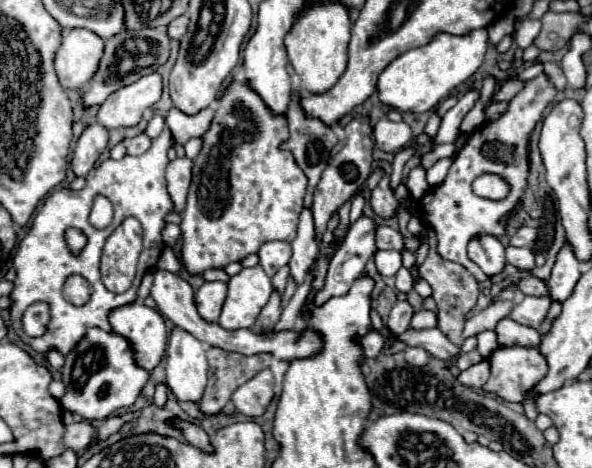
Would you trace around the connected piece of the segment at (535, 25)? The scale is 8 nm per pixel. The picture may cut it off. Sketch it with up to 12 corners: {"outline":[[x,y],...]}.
{"outline":[[526,17],[516,25],[514,41],[526,49],[538,37],[540,21]]}

